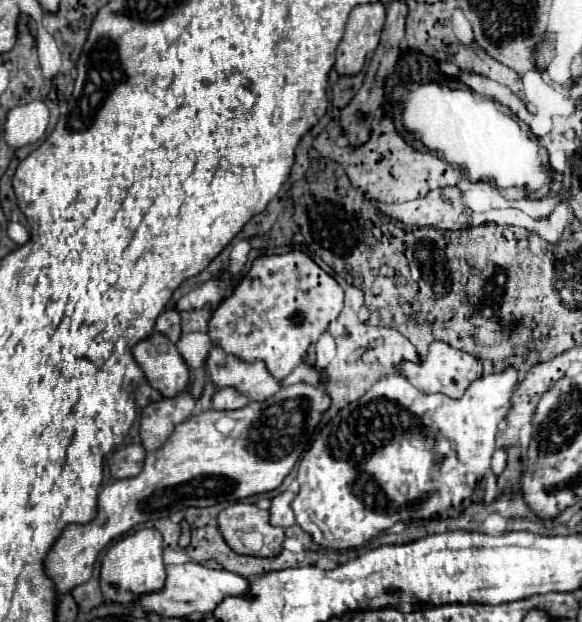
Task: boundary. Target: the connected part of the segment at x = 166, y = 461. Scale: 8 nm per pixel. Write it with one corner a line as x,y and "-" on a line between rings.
295,383
283,387
275,397
267,401
251,401
243,409
237,411
215,411
209,409
205,413
193,415
191,419
179,423
165,445
153,453
147,453
143,471
137,477
119,479
99,493
99,511
97,517
85,525
69,525
49,551
45,559
45,571
55,581
59,593
67,593
73,587
91,579
93,565
101,549
105,549
111,541
121,537
123,533
131,531
139,523
147,523
153,519
169,517
171,513
185,511
187,507
211,507
217,503
235,503
239,499
267,493
277,489
283,479
293,471
301,455
311,445
311,435
319,425
323,413
331,407
331,397
325,389
309,385
309,383

